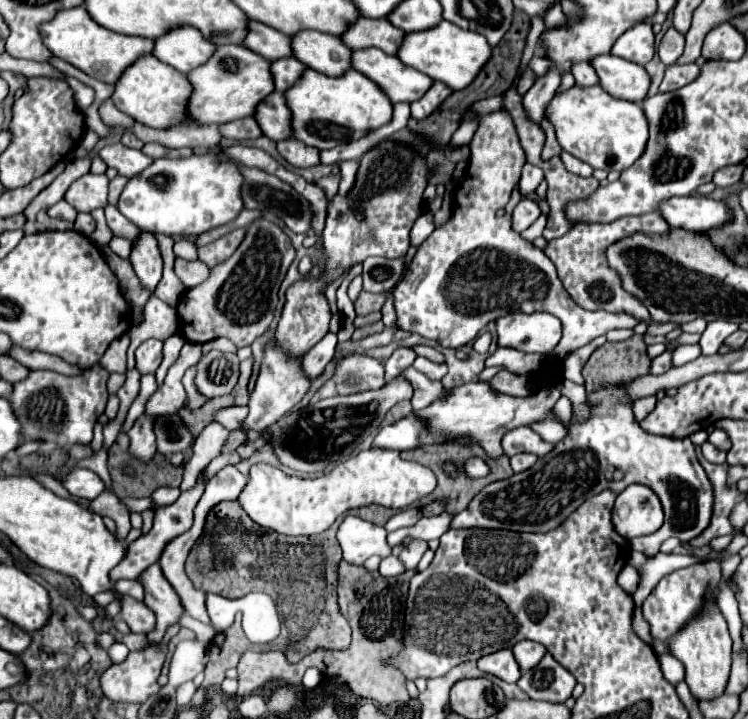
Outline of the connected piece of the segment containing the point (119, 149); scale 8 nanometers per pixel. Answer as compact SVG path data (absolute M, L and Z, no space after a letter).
M110 144L110 146L104 146L100 150L100 158L110 166L110 168L116 168L120 176L126 176L126 178L132 178L136 176L138 172L142 172L144 168L148 168L152 164L152 158L142 154L140 150L134 150L134 148L128 148L124 144Z

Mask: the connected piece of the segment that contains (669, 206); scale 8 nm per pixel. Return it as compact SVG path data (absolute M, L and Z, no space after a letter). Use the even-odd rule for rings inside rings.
M674 196L658 204L658 214L672 226L688 232L704 232L732 218L730 210L720 200L706 196Z

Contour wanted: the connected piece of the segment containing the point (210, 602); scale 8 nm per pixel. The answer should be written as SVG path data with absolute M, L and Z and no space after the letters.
M206 594L206 610L208 610L212 624L220 632L224 632L226 628L232 626L234 616L238 612L238 604L236 604L236 600L228 600L218 594Z

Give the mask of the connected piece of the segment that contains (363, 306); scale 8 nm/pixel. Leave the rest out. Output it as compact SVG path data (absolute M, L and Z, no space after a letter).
M362 292L362 294L358 296L358 300L354 302L354 306L356 306L356 314L376 312L376 310L380 310L380 308L384 306L384 302L386 302L386 296L378 296L378 294L366 294L366 292Z

